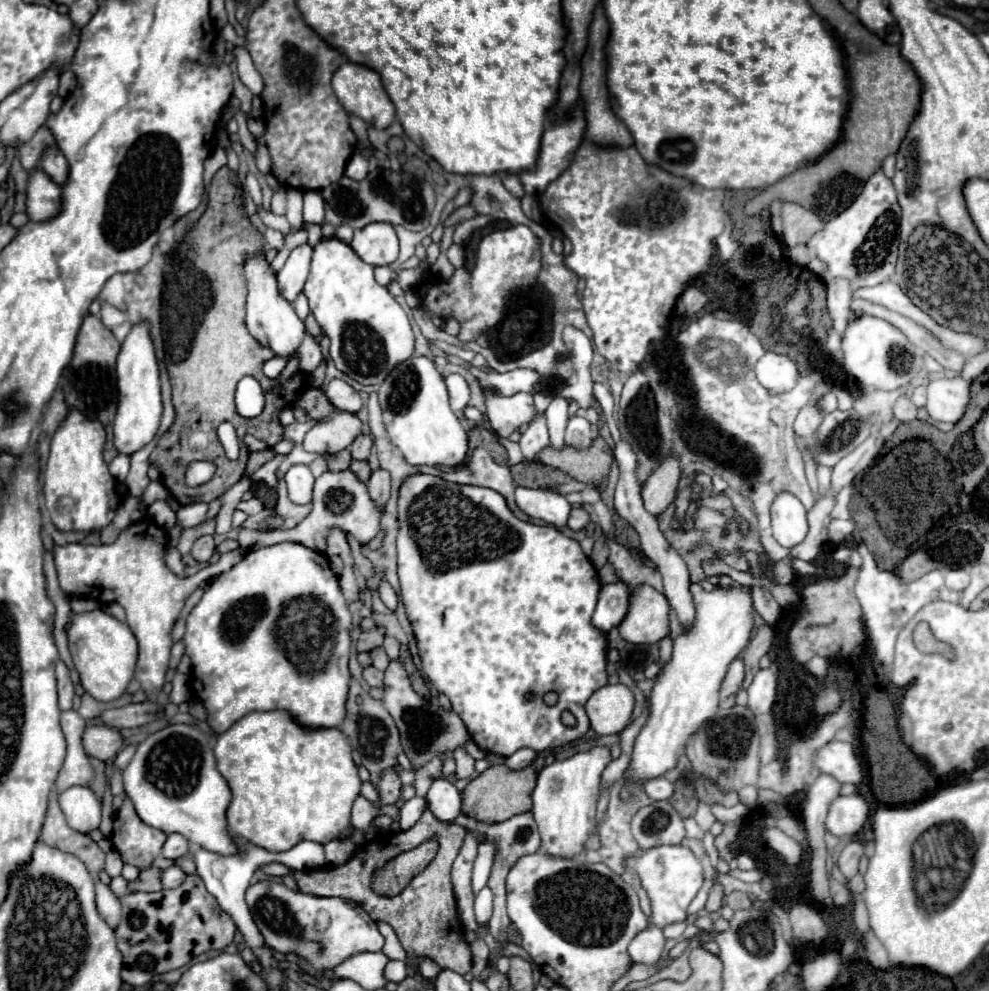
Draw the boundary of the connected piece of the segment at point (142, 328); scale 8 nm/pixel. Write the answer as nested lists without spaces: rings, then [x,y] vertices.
[[[145,322],[137,324],[121,344],[121,352],[117,358],[117,388],[119,404],[113,420],[113,444],[119,450],[119,454],[131,456],[153,440],[163,412],[155,348],[149,336],[149,326]]]

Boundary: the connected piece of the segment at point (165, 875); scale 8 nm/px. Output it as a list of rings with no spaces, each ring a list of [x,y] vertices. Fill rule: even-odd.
[[[177,866],[165,868],[165,870],[161,870],[161,886],[163,888],[177,888],[177,886],[183,884],[185,876],[187,874],[181,868],[177,868]]]

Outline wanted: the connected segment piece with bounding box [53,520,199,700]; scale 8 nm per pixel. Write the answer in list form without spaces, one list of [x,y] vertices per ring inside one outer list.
[[[141,520],[119,534],[113,544],[65,544],[53,546],[59,586],[67,596],[91,598],[99,604],[119,602],[127,614],[127,626],[133,630],[139,642],[139,660],[135,668],[135,680],[147,694],[147,700],[155,700],[165,684],[165,672],[169,668],[169,650],[173,646],[171,630],[177,622],[185,600],[195,592],[199,580],[195,576],[175,576],[163,562],[167,550],[167,534],[151,520]]]

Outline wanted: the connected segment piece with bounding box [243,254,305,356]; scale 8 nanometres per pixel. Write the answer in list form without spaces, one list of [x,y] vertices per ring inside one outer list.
[[[265,254],[249,256],[243,264],[243,276],[247,280],[247,328],[263,344],[269,346],[277,356],[293,356],[305,336],[305,324],[293,310],[293,304],[285,300],[277,290],[277,274],[271,270]]]

